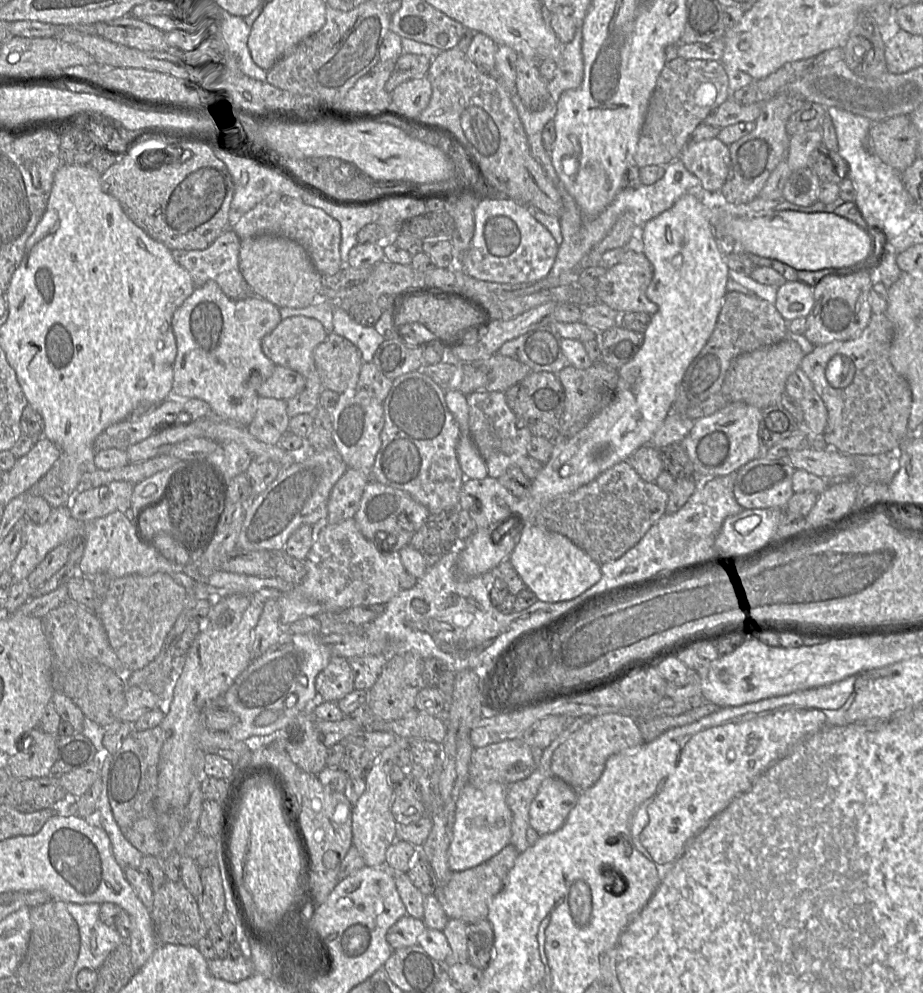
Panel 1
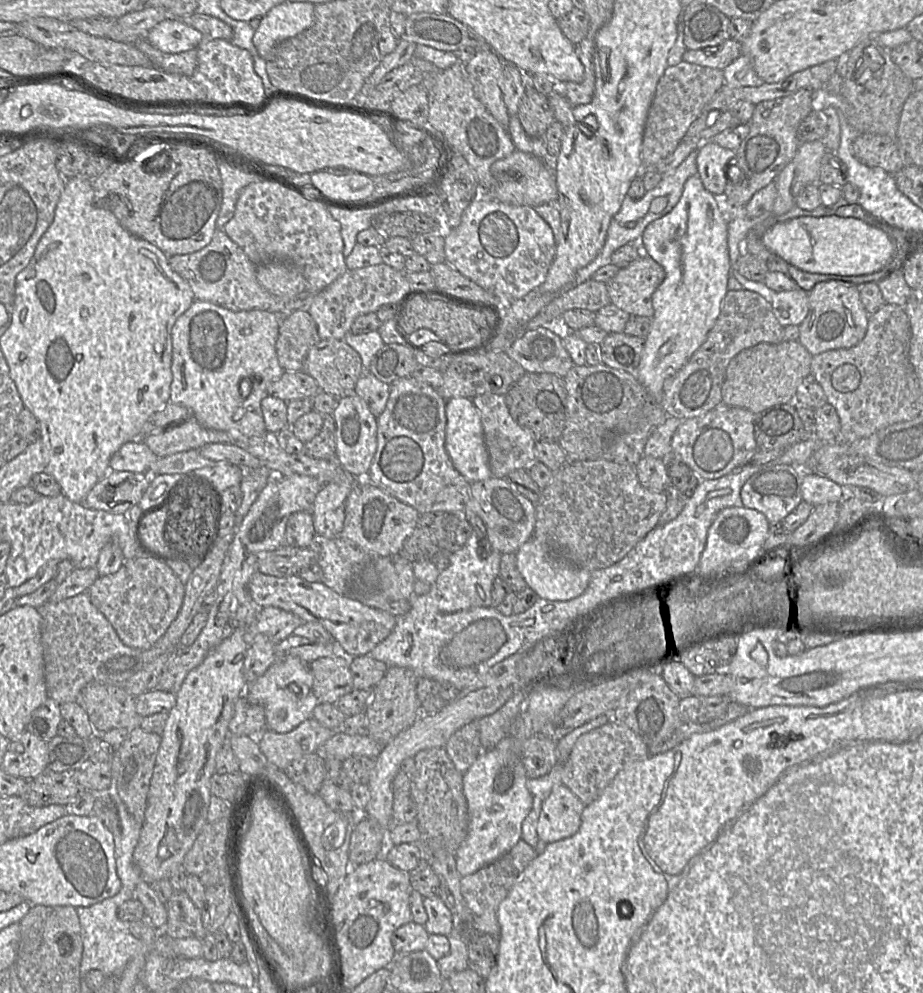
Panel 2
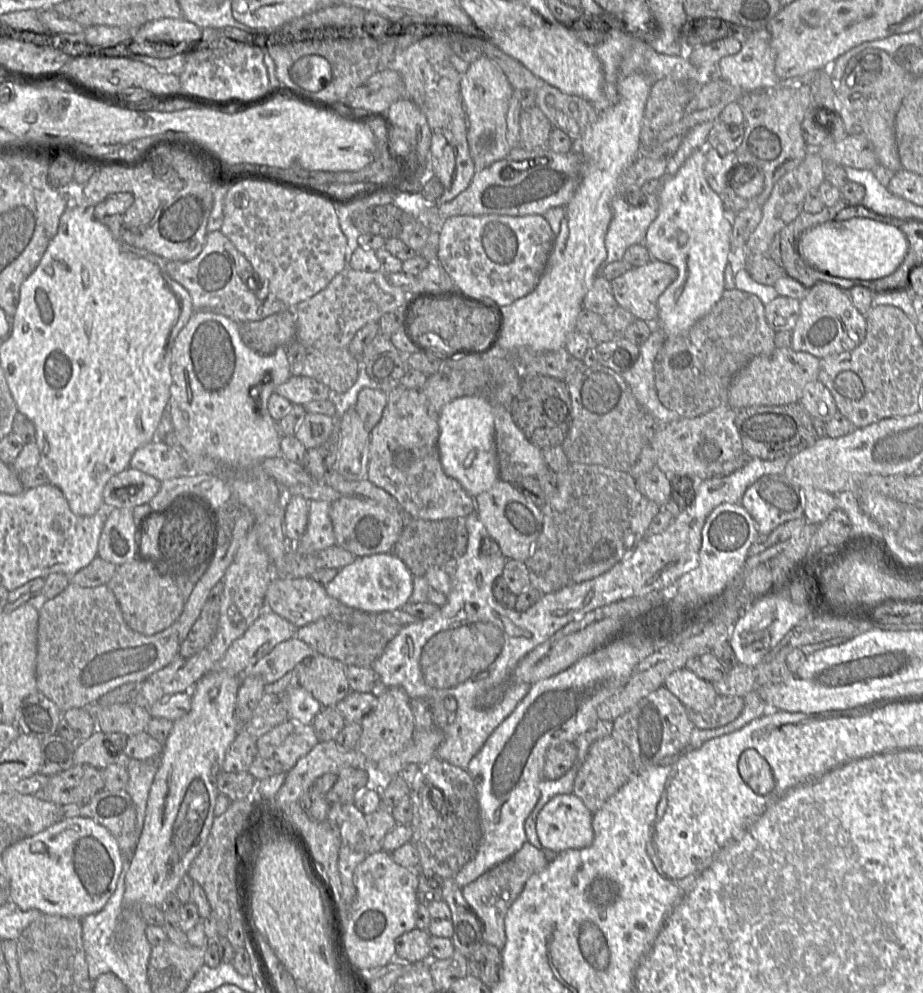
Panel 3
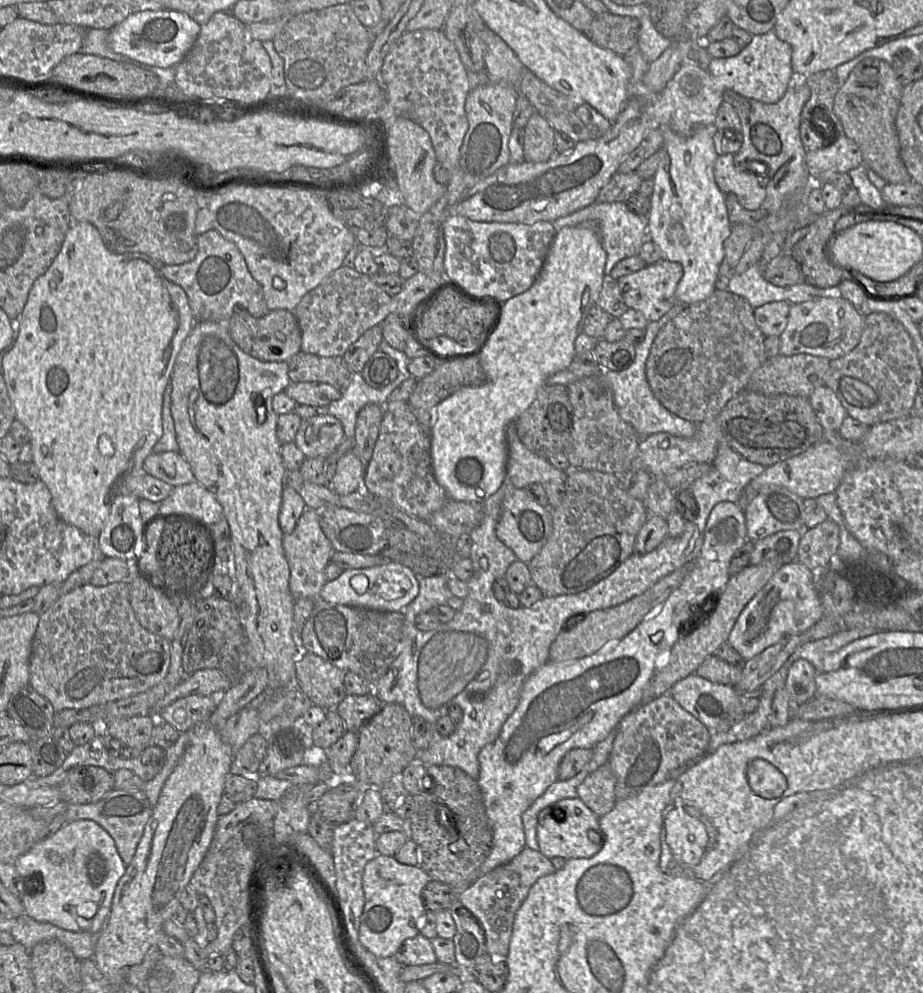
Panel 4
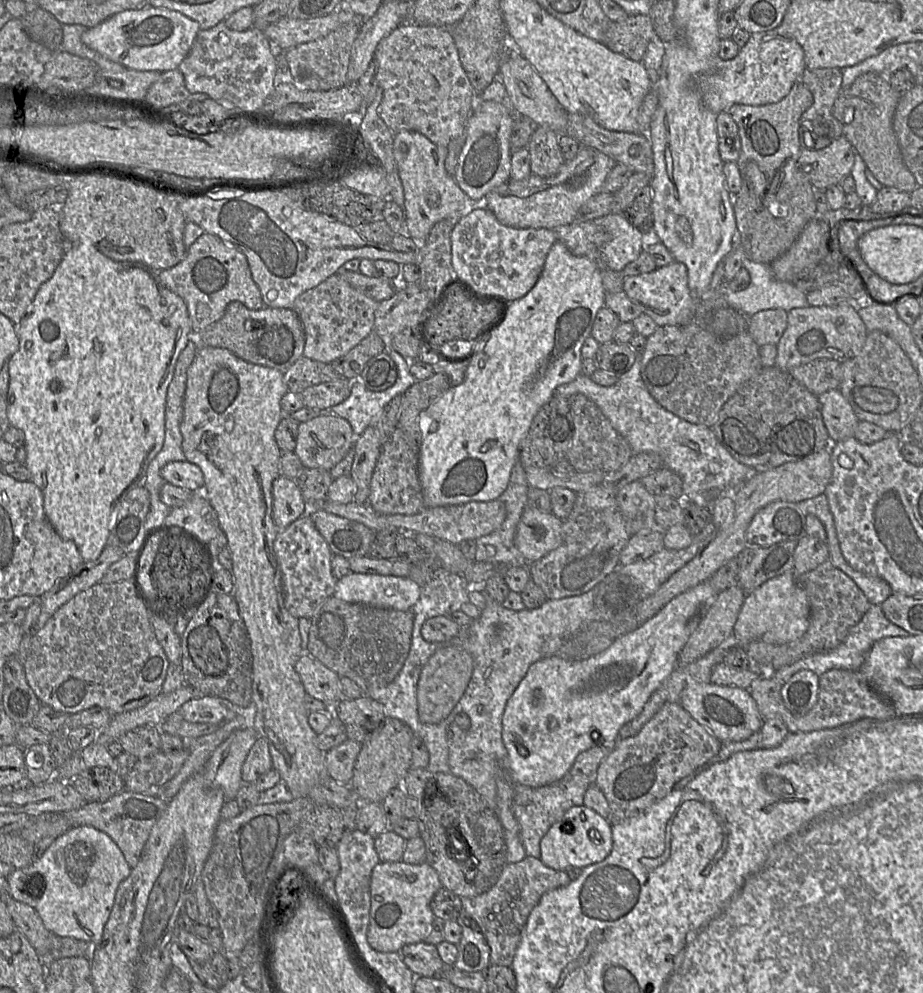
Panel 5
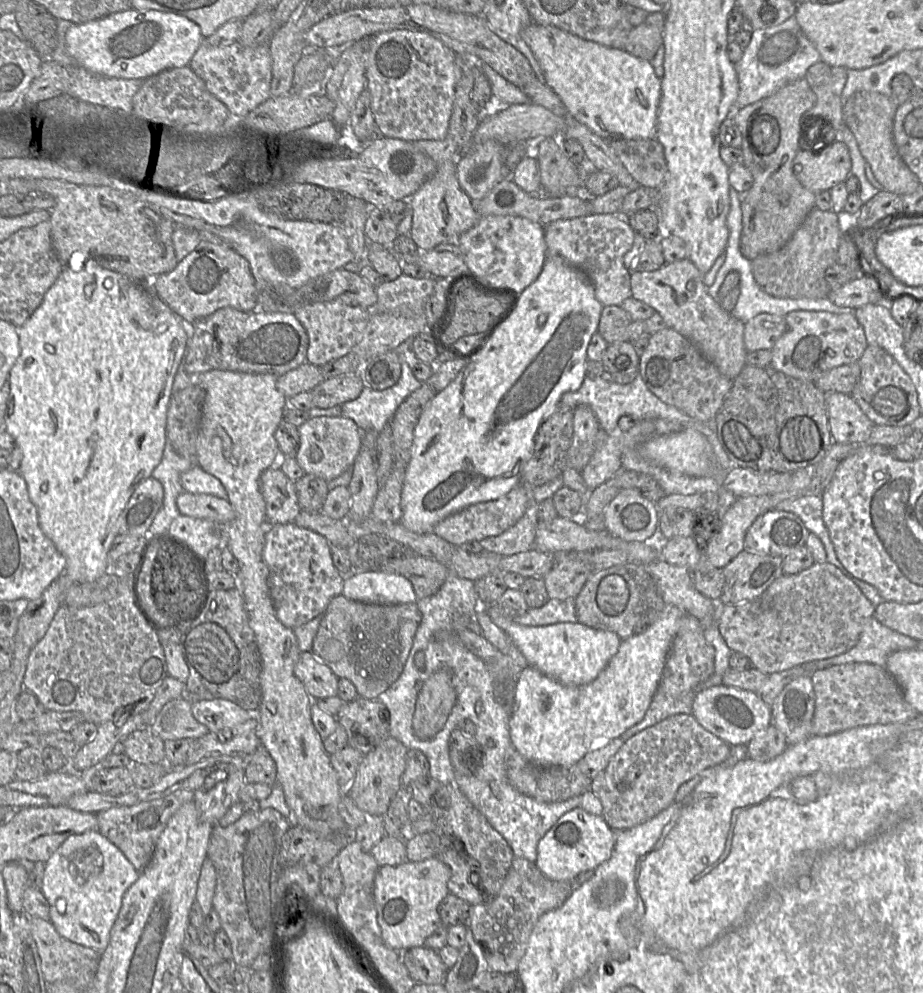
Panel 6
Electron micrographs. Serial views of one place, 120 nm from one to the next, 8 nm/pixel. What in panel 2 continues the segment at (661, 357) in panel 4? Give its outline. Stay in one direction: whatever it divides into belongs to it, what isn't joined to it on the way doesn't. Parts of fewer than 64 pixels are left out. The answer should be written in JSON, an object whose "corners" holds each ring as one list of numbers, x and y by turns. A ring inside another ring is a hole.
{"corners":[[746,289,728,290,720,314,704,343,673,376,664,382,661,406,668,416,682,420,701,416,722,404,722,385,733,357,759,343,784,341,784,328,776,319,772,304]]}

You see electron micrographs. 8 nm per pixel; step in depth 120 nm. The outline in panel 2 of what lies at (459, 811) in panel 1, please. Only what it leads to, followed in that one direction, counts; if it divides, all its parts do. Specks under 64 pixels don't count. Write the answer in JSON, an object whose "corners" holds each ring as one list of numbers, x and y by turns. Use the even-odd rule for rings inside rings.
{"corners":[[496,749,482,751,464,773,463,791,468,805,469,832,455,853,456,868,462,877,496,861,521,840,522,823,533,806,527,781,528,777,519,757]]}

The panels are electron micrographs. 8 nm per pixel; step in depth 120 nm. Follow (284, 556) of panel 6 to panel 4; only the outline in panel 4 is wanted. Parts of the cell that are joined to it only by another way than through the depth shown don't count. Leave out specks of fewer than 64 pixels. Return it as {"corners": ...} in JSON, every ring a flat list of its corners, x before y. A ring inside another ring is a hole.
{"corners":[[306,507,292,533,284,535,283,548,290,568,290,591,295,599,318,599,323,586,328,582,325,569,334,553,330,540,320,525,320,512]]}

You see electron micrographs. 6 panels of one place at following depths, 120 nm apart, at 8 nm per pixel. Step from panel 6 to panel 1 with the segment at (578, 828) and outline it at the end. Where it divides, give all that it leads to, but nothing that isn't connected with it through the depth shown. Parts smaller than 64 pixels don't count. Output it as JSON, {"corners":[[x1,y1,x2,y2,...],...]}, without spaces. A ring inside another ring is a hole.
{"corners":[[555,776,545,779,530,806,530,826,540,836,556,832,577,804,578,796,561,779]]}

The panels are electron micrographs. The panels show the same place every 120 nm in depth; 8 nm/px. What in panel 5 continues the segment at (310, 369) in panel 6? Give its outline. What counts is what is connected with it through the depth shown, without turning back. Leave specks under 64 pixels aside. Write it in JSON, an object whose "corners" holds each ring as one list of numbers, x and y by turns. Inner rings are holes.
{"corners":[[301,356,283,375,289,391,300,393,305,388,341,377,330,363]]}

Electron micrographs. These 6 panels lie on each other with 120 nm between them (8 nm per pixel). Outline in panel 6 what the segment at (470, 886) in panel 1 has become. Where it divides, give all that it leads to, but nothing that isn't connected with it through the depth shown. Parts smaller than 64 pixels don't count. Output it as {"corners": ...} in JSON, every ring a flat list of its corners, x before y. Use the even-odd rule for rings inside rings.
{"corners":[[511,868,492,902,470,905,467,927,483,951,489,971,515,973,540,917,562,906,572,892,570,881,531,882]]}

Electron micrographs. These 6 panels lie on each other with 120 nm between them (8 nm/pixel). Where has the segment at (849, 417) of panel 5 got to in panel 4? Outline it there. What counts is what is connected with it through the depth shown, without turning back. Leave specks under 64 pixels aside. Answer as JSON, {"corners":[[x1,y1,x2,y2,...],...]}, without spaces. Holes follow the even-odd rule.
{"corners":[[820,386,808,399,823,428,838,432,848,414,837,395,829,387]]}

